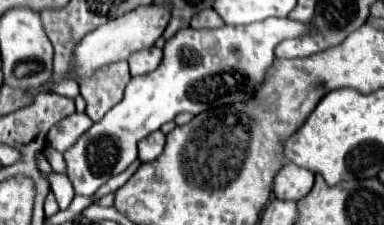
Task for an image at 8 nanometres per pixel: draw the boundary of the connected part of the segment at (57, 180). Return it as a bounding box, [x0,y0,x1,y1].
[48,173,74,209]

